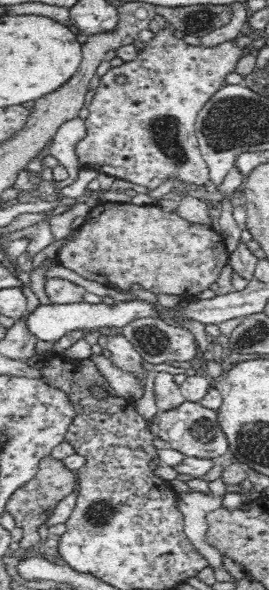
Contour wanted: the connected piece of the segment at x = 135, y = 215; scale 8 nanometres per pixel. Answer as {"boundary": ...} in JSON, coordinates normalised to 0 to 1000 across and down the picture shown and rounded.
{"boundary":[[[364,342],[349,353],[335,354],[327,363],[316,366],[316,375],[294,383],[271,402],[249,407],[245,414],[216,425],[208,434],[212,447],[223,447],[238,454],[275,459],[283,464],[305,468],[320,475],[342,475],[342,478],[372,478],[398,486],[435,485],[454,492],[483,492],[491,481],[520,481],[535,492],[584,498],[647,498],[677,507],[706,508],[725,500],[740,500],[751,495],[770,495],[818,471],[825,456],[851,446],[851,432],[840,425],[840,412],[814,395],[796,392],[781,383],[751,383],[747,380],[714,380],[695,373],[684,373],[654,359],[610,359],[587,347],[498,347],[487,344],[431,344],[431,342]]]}

